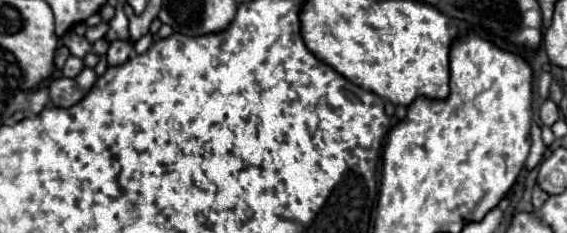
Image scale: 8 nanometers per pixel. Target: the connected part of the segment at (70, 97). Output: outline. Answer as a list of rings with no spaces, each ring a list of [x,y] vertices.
[[[84,68],[72,80],[70,78],[52,80],[52,84],[50,84],[52,104],[60,106],[60,108],[68,108],[68,106],[80,102],[80,98],[84,98],[84,94],[88,94],[88,90],[92,88],[94,82],[96,82],[94,68]]]

